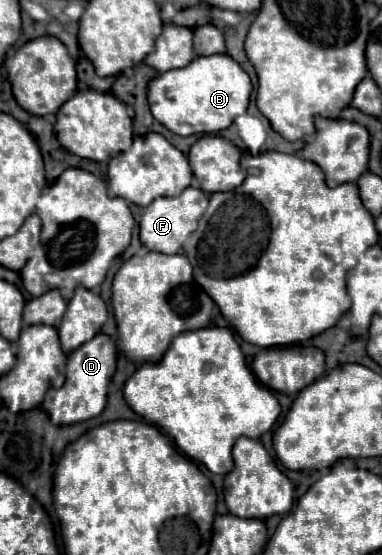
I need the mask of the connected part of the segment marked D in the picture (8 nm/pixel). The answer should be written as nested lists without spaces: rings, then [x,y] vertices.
[[[105,333],[95,335],[91,341],[75,349],[67,359],[67,379],[63,387],[57,389],[41,405],[41,408],[51,417],[51,423],[73,425],[73,423],[97,417],[107,403],[107,387],[115,373],[115,361],[117,361],[117,347],[113,339]]]

